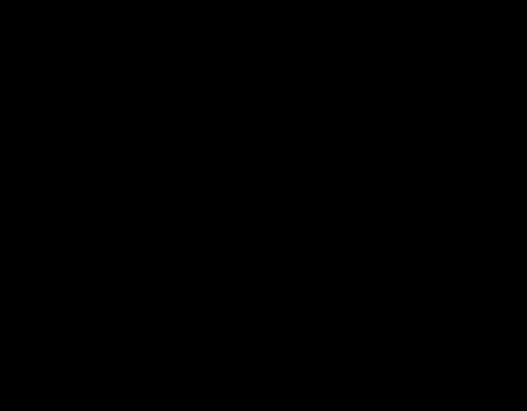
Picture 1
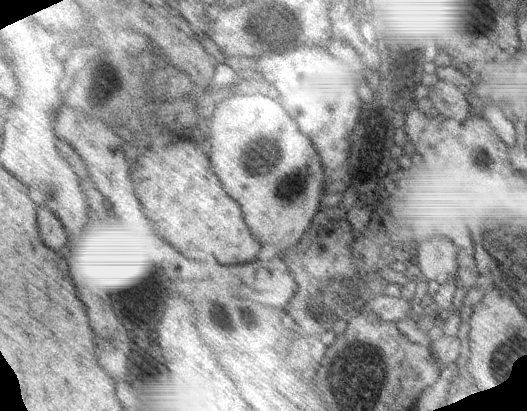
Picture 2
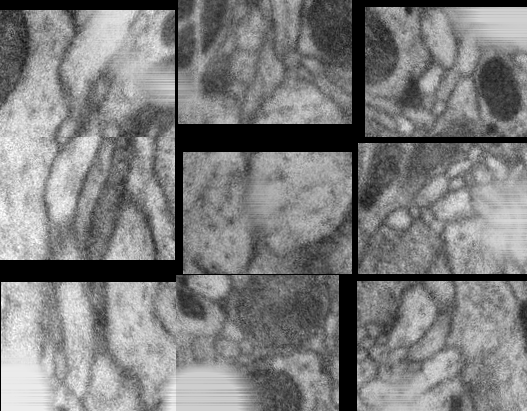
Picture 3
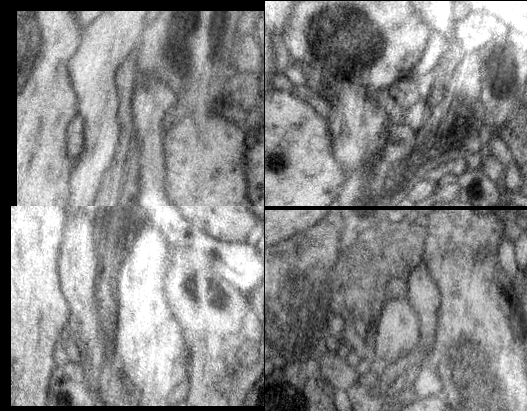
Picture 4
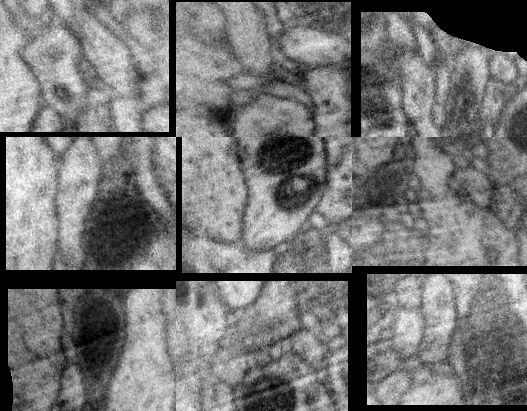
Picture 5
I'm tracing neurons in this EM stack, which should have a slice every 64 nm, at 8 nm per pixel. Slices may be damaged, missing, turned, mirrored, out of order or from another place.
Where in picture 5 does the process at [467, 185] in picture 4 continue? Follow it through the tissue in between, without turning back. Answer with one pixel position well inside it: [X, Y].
[478, 184]

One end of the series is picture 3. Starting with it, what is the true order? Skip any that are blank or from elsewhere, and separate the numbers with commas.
3, 4, 2, 5

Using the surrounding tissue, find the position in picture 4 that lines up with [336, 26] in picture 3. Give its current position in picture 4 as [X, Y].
[329, 41]

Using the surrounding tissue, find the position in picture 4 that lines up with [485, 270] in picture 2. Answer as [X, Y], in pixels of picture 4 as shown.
[434, 377]

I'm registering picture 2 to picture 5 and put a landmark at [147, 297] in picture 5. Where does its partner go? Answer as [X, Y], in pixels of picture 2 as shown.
[178, 329]

